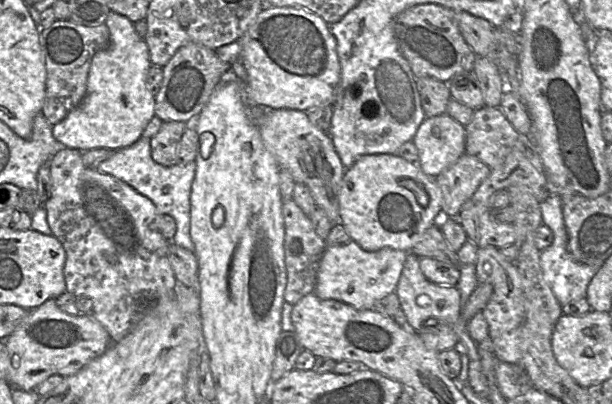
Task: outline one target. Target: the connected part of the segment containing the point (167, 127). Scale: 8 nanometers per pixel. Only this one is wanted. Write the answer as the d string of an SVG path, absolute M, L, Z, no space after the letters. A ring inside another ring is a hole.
M162 122L159 131L150 142L151 156L156 163L164 167L177 165L177 148L186 128L187 124L184 122Z

